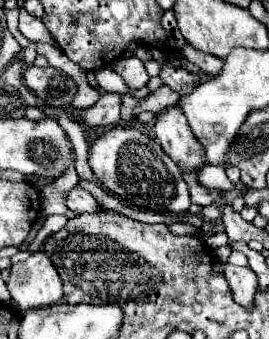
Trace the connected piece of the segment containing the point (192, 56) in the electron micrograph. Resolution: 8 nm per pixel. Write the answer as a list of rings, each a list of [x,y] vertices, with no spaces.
[[[185,45],[185,47],[181,49],[181,55],[183,55],[187,61],[191,61],[193,65],[197,65],[201,71],[209,73],[211,77],[217,75],[217,73],[221,71],[221,67],[223,67],[223,59],[217,59],[215,55],[209,55],[209,53],[203,53],[203,51],[199,51],[199,49],[191,47],[191,45]]]

